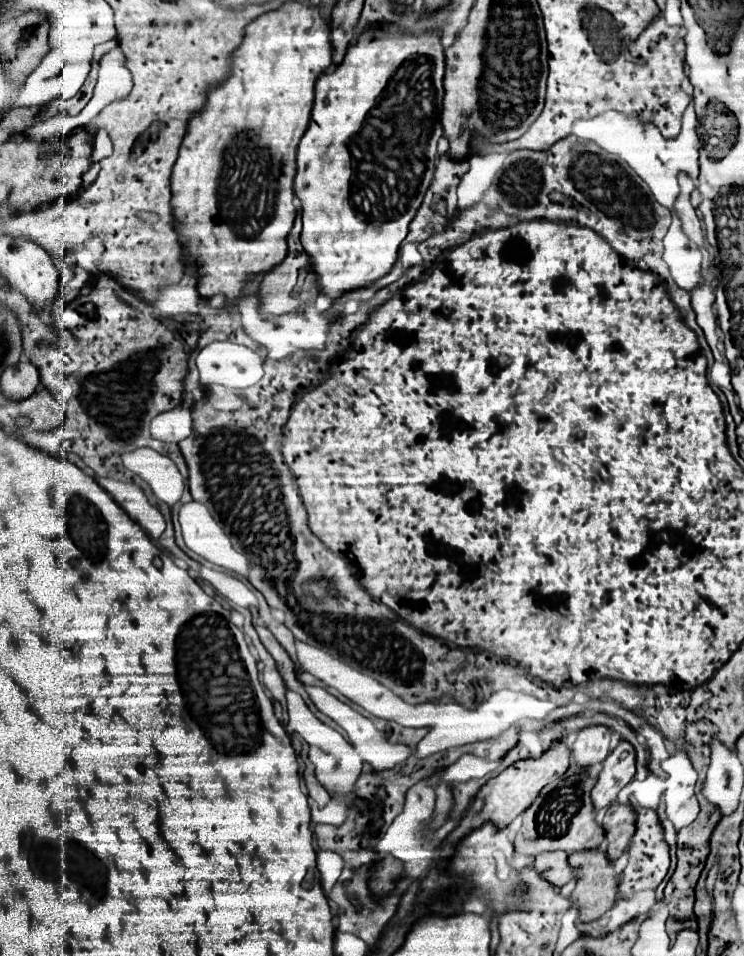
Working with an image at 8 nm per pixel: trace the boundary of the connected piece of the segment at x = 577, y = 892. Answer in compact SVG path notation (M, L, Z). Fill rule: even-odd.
M603 851L571 853L567 861L575 871L575 889L571 893L571 903L581 911L579 919L583 923L589 923L603 917L615 905L617 895L617 877L613 873L613 863L607 863L607 855L603 855Z

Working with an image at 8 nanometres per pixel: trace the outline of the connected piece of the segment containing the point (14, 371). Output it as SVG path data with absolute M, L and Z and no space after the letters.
M21 361L15 367L7 367L1 375L1 391L7 399L23 401L37 391L39 373L29 361Z

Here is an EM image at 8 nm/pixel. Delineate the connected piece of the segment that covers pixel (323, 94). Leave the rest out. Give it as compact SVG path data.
M381 25L371 27L367 33L359 37L359 41L347 49L347 55L339 67L331 67L323 73L315 85L315 105L311 115L311 125L305 131L299 149L297 149L297 175L293 183L293 191L301 201L301 217L303 217L303 231L301 231L301 245L309 255L311 271L317 275L317 285L321 293L331 299L339 299L343 293L353 289L363 289L373 285L377 279L387 275L399 253L401 241L407 237L407 227L413 221L425 191L431 185L435 173L435 157L437 157L437 141L443 135L439 115L441 115L441 101L443 101L443 73L445 73L445 59L441 37L437 33L423 33L423 35L403 35L395 29L385 29Z

